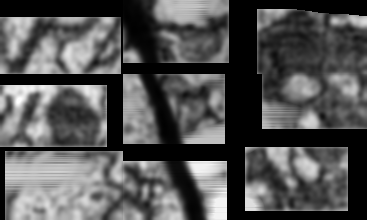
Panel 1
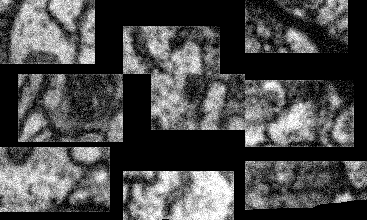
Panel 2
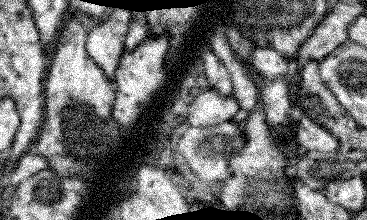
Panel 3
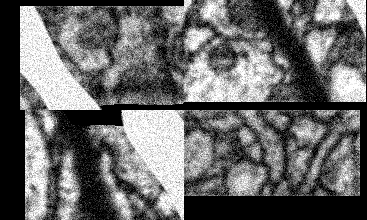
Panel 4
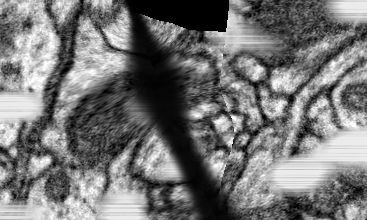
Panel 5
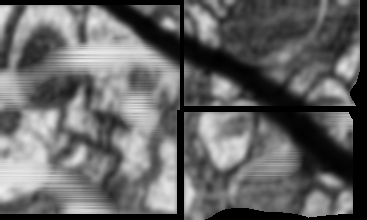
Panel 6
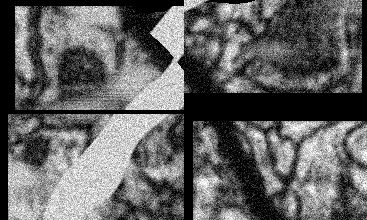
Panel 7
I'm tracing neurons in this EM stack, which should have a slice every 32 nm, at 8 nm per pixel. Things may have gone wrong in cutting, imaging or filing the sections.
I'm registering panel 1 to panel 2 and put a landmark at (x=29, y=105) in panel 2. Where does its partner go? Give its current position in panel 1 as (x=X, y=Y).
(x=11, y=133)

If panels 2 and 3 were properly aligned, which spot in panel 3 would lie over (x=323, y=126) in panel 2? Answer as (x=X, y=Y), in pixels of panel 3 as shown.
(x=291, y=168)

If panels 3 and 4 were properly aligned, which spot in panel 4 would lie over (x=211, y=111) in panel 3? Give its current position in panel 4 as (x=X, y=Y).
(x=244, y=183)

